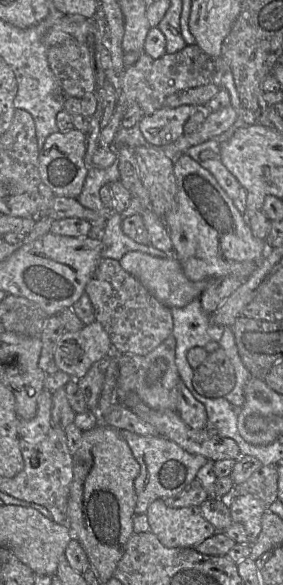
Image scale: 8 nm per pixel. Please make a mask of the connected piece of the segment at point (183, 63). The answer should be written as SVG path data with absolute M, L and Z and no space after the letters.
M196 44L186 45L185 48L176 53L166 53L157 59L142 52L138 61L124 70L122 90L117 95L117 102L110 121L100 131L98 146L102 148L112 147L115 134L121 126L122 117L131 104L139 105L144 115L151 115L163 107L168 96L178 91L216 83L213 60Z

